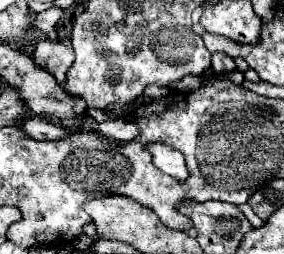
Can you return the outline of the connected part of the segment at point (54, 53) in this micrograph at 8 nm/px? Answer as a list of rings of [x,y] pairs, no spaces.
[[[41,40],[35,46],[33,58],[37,64],[43,64],[43,68],[47,68],[47,72],[51,72],[51,76],[55,76],[55,80],[65,80],[67,70],[73,64],[73,50],[59,44],[59,42],[51,42],[51,40]]]

